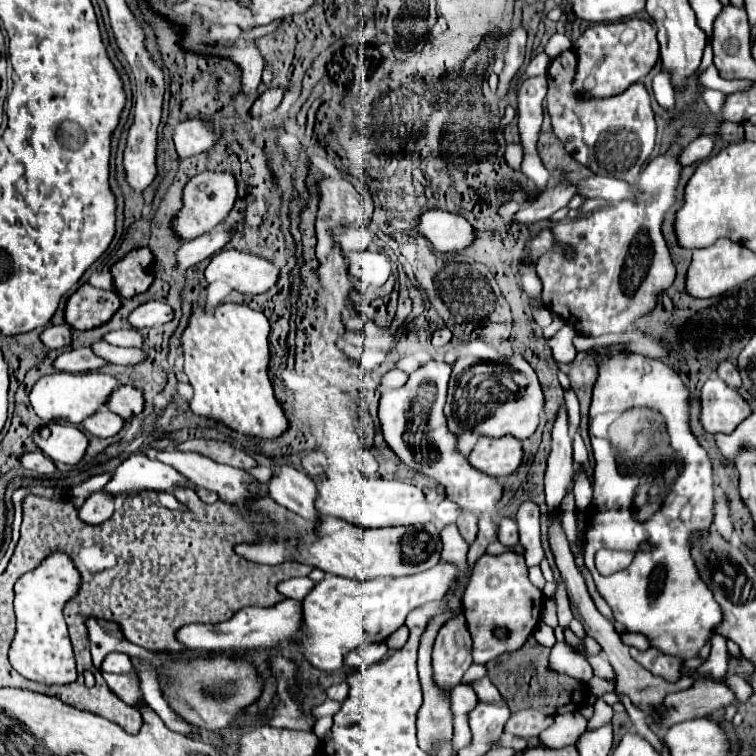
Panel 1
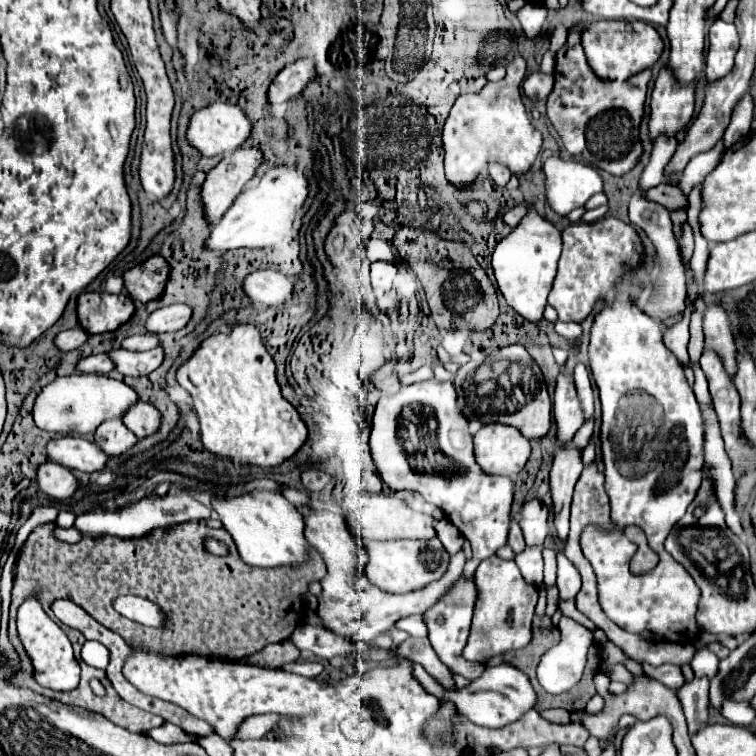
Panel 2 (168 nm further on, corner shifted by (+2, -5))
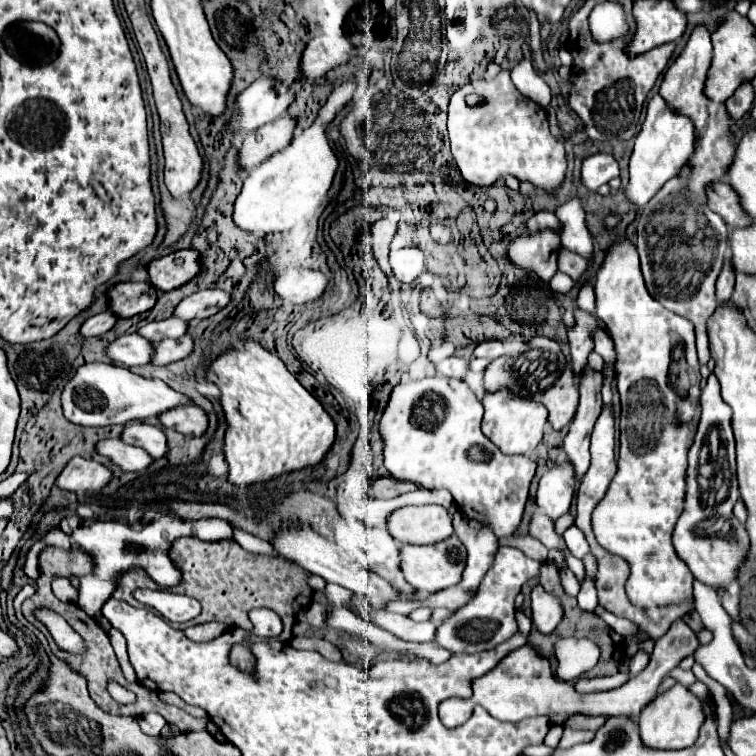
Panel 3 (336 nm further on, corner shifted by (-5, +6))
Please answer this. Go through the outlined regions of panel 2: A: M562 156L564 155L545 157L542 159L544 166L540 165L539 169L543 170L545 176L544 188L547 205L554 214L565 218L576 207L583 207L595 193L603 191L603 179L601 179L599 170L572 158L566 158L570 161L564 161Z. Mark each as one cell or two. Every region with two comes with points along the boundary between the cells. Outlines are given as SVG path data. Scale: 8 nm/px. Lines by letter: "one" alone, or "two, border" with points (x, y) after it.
A: one

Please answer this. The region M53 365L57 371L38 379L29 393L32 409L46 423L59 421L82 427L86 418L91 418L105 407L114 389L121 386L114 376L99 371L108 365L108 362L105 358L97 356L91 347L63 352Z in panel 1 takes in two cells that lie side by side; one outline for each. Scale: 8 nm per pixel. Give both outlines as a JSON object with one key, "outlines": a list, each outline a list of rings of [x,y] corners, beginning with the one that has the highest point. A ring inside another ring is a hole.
{"outlines":[[[[81,347],[63,352],[53,365],[57,371],[81,373],[99,371],[108,365],[108,362],[105,358],[97,356],[91,347]]],[[[56,371],[38,379],[29,393],[32,409],[42,421],[65,422],[82,427],[86,418],[98,413],[109,402],[121,383],[114,376],[100,371],[71,373]]]]}

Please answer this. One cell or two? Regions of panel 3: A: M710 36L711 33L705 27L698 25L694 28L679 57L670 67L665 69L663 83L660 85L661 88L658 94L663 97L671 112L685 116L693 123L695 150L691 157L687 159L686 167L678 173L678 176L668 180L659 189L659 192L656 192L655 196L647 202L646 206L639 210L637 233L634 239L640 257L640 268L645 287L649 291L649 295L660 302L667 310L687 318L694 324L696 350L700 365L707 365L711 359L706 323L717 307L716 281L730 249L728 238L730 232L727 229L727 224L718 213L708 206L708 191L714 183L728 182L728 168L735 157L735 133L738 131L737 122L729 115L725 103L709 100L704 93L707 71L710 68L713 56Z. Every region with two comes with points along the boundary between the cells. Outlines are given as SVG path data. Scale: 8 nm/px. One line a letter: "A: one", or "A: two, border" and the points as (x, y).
A: one

